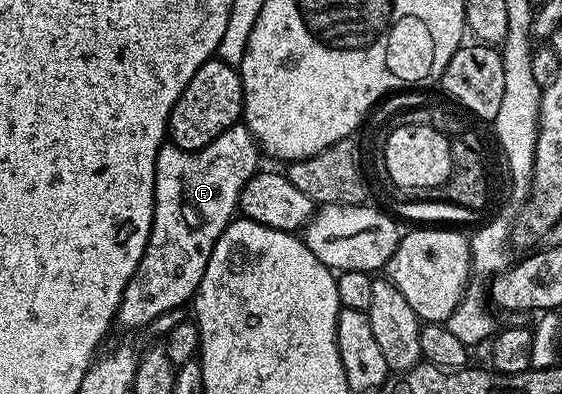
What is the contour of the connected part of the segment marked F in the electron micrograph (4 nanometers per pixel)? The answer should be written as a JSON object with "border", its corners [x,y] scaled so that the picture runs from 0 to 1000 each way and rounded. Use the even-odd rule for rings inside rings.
{"border":[[[434,315],[425,317],[415,335],[384,345],[377,365],[354,381],[329,381],[301,355],[290,360],[278,396],[274,566],[256,650],[235,711],[228,711],[228,731],[221,731],[221,751],[210,774],[206,817],[212,830],[226,827],[231,838],[246,838],[251,827],[265,830],[288,794],[329,779],[343,759],[363,701],[363,680],[370,680],[370,650],[377,650],[381,614],[418,551],[423,500],[434,467],[441,467],[448,444],[461,439],[459,391],[463,393],[459,360]]]}

